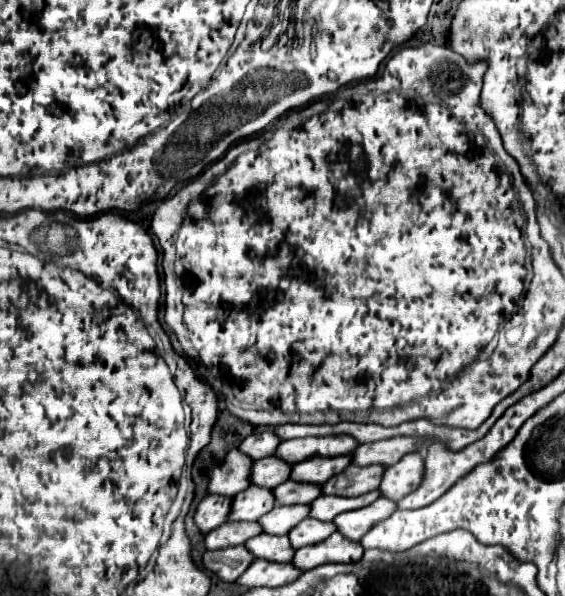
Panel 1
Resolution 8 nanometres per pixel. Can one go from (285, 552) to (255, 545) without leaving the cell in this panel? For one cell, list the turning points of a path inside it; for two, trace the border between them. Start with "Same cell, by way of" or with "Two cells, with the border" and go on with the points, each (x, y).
Same cell, by way of (270, 548)

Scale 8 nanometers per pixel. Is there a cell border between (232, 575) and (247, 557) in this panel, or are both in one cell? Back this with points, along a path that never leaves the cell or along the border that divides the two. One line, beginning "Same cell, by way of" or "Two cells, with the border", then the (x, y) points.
Same cell, by way of (242, 567)

